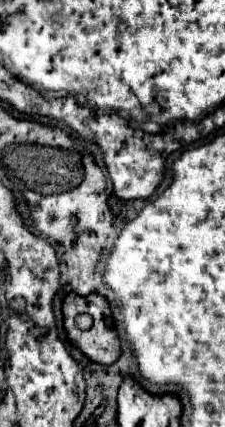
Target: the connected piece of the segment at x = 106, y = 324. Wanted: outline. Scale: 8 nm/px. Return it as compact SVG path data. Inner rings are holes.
M68 293L66 301L64 301L64 307L62 307L62 313L64 313L64 327L66 327L66 333L68 333L68 339L88 359L92 359L96 363L102 363L102 365L112 365L120 357L120 339L118 339L118 333L116 333L116 327L114 327L114 319L112 319L112 311L110 311L110 305L108 305L106 297L100 297L98 293L88 295L88 297L78 297L76 293ZM80 313L90 313L92 315L92 319L94 319L92 329L82 331L82 329L76 327L74 317L80 315Z

